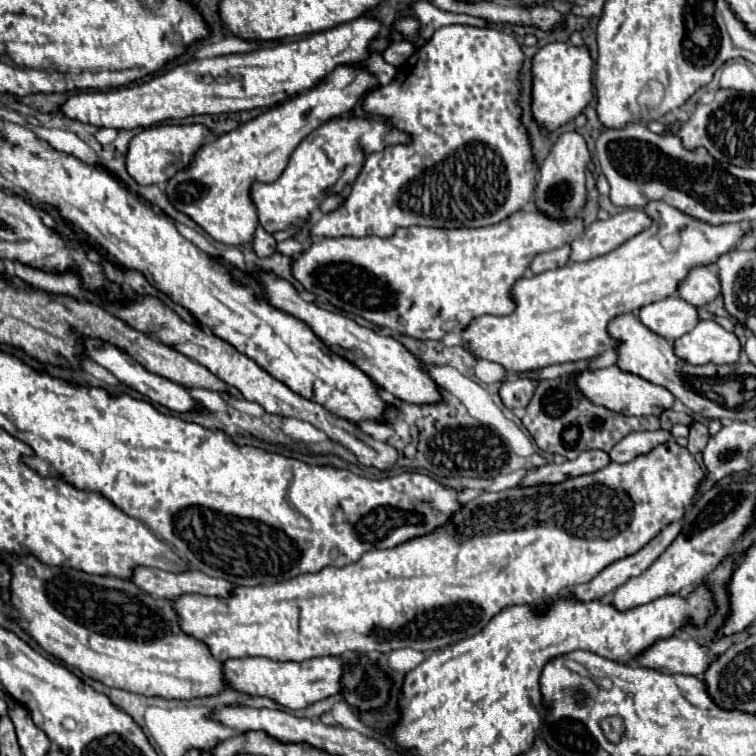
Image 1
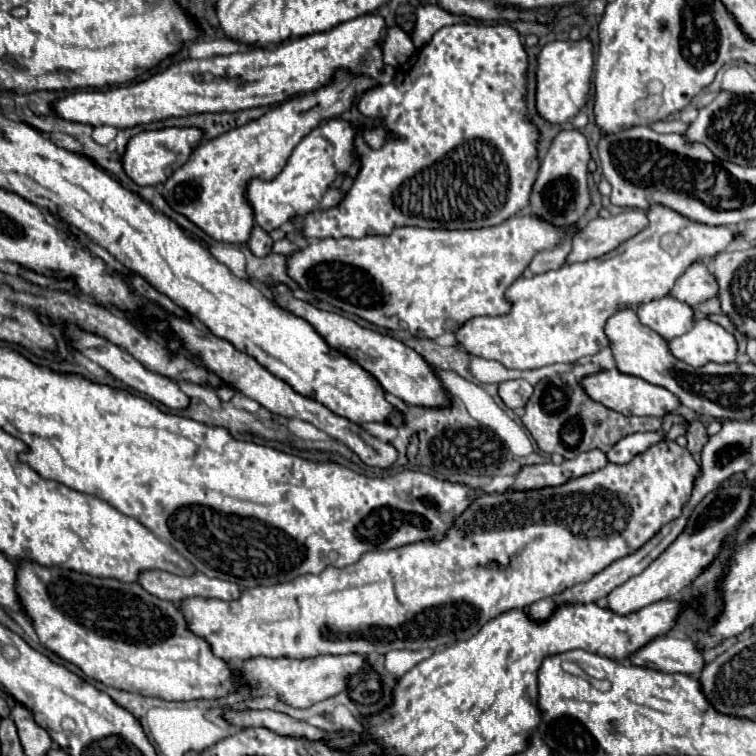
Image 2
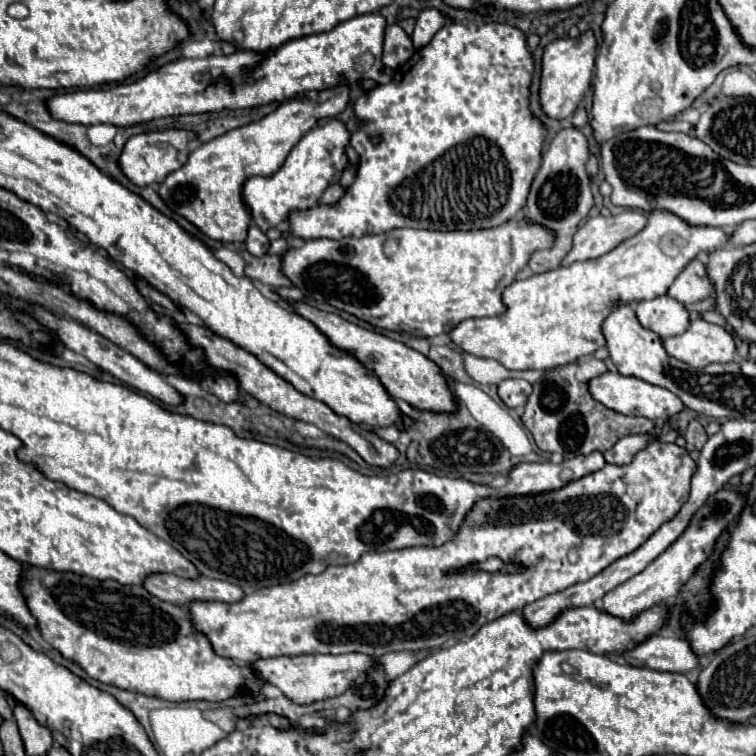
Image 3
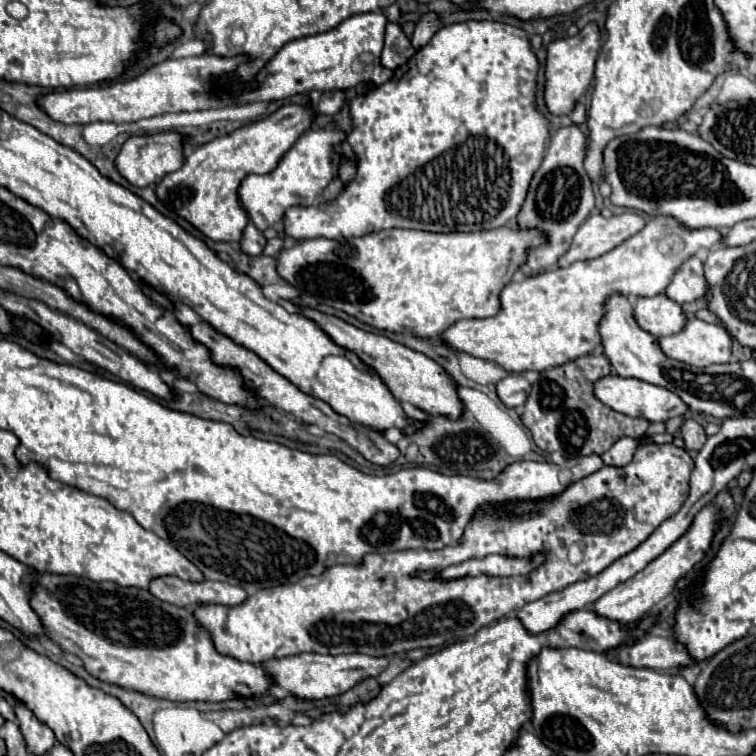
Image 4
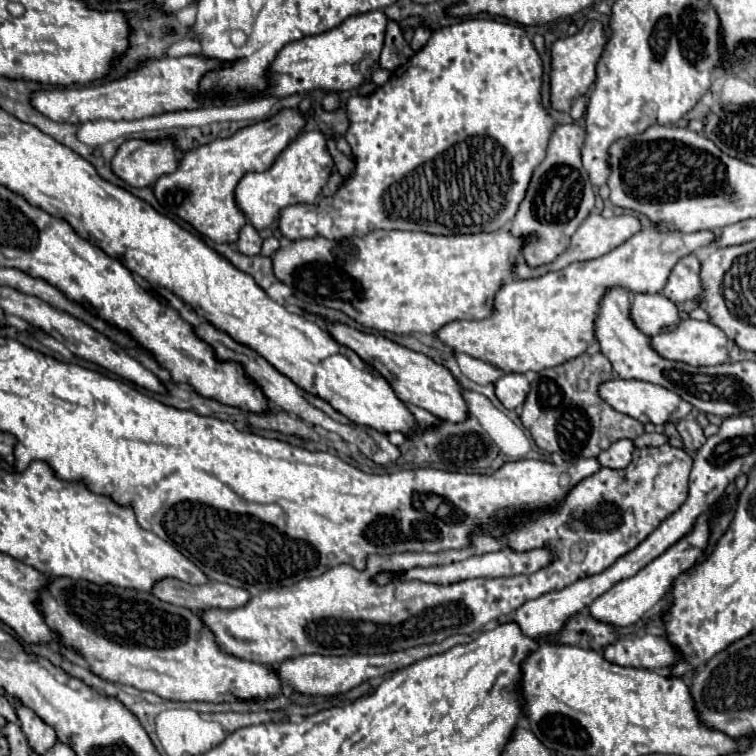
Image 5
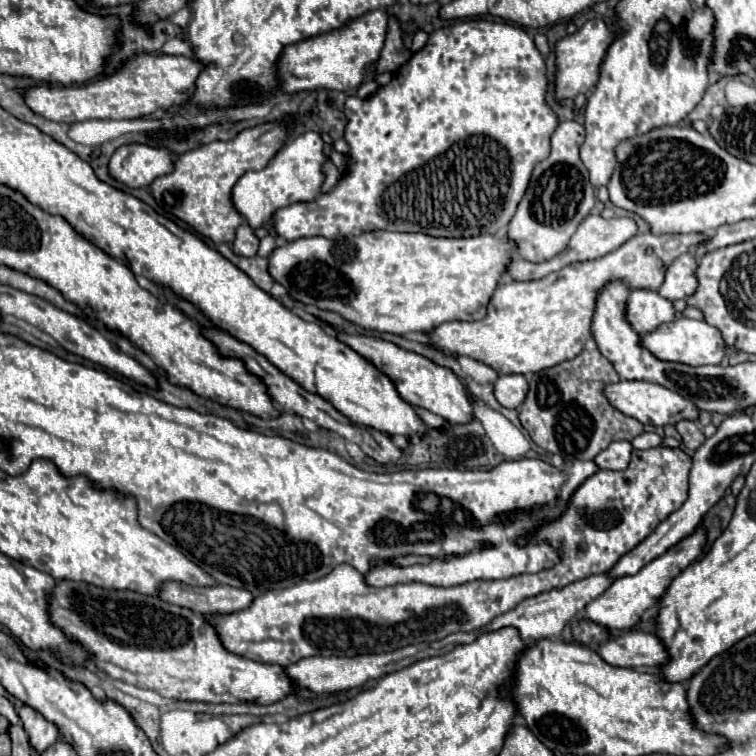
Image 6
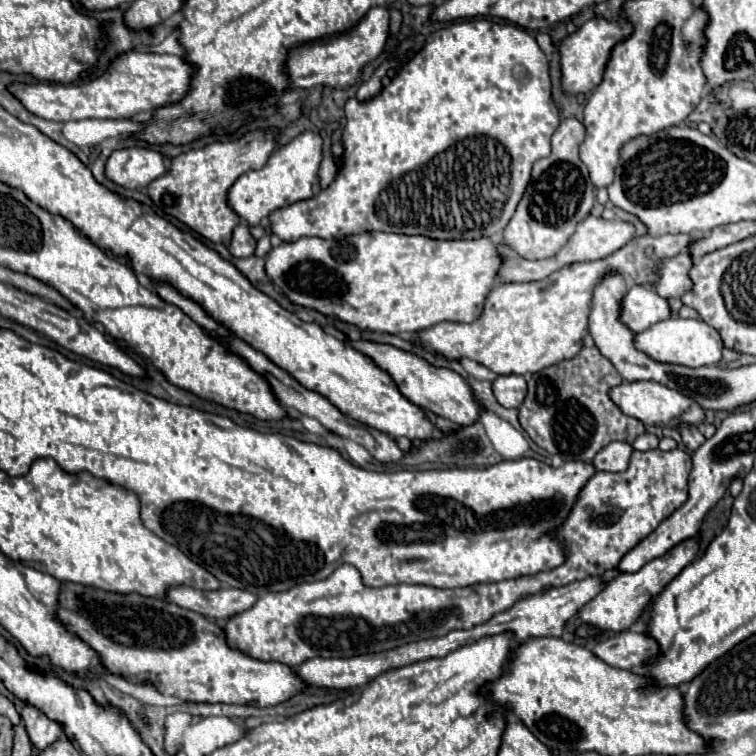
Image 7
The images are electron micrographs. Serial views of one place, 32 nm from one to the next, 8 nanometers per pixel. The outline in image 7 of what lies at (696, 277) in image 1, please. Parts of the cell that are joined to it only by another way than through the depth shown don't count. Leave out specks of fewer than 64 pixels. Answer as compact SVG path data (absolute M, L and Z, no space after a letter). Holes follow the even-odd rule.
M682 252L670 260L660 262L660 282L656 292L662 298L680 298L684 292L692 290L692 280L688 280L688 268L692 268L692 256Z

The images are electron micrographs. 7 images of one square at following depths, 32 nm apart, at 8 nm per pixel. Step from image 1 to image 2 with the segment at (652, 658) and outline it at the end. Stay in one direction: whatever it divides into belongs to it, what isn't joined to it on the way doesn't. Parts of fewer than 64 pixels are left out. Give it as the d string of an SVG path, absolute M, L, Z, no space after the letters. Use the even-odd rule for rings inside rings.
M672 636L654 638L628 660L634 666L646 666L670 674L698 674L706 666L702 650L692 640L678 640Z

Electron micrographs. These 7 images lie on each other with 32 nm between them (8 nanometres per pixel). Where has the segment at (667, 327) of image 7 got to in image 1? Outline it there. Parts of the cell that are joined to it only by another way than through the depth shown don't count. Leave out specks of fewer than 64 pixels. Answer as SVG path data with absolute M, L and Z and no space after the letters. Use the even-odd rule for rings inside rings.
M700 320L694 330L684 334L674 342L676 356L702 366L708 362L714 364L736 364L740 360L740 340L736 334L724 330L714 320Z

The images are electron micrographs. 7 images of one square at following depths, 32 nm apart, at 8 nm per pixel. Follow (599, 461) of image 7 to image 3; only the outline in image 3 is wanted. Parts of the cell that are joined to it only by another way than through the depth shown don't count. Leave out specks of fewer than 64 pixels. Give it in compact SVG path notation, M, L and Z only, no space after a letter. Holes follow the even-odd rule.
M640 434L640 436L624 436L620 438L608 452L604 452L606 462L610 464L628 464L636 452L644 450L650 442L654 442L654 434Z

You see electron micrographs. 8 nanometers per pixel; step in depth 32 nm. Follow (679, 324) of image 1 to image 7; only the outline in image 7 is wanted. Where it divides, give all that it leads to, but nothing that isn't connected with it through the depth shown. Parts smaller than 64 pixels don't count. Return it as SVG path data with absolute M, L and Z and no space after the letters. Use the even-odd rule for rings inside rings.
M632 284L622 300L622 322L632 332L644 332L644 328L650 328L660 320L668 320L670 316L672 310L668 300L658 296L654 288Z

